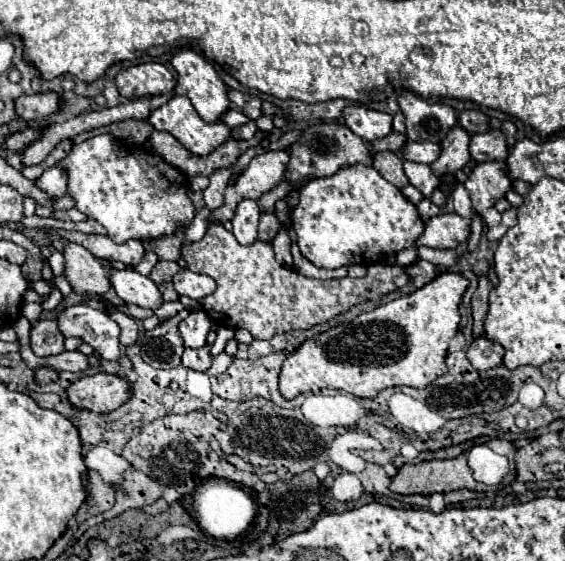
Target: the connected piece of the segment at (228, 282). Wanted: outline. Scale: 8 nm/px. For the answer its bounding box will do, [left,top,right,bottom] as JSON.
[184,223,410,339]

